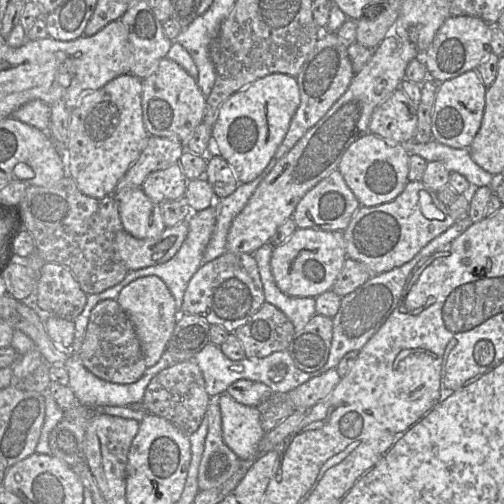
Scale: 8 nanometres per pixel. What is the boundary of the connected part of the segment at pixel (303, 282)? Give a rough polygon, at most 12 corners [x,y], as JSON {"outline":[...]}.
{"outline":[[298,228],[271,271],[291,297],[318,297],[347,259],[342,231]]}

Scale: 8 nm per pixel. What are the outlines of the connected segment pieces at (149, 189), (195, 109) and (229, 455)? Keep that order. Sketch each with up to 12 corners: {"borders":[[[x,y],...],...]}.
{"borders":[[[179,163],[151,172],[141,185],[159,204],[185,196]],[[167,57],[142,80],[150,136],[186,143],[203,122],[197,81]],[[217,399],[198,472],[200,490],[222,486],[241,462],[223,440]]]}

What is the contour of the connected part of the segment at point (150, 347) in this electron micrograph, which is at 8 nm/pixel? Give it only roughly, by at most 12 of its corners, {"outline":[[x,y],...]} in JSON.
{"outline":[[137,278],[117,302],[147,368],[167,349],[180,313],[164,281]]}

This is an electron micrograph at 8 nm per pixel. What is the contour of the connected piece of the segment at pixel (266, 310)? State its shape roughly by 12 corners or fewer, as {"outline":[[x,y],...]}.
{"outline":[[265,302],[234,333],[247,358],[287,351],[295,328]]}

